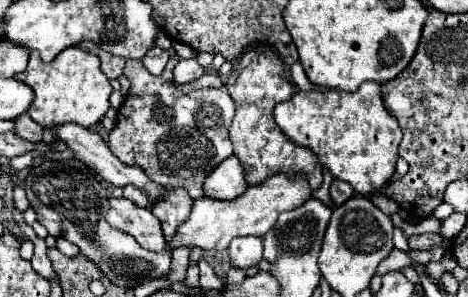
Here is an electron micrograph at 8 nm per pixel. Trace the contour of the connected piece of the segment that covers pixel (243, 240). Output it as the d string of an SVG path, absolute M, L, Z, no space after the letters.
M236 237L228 247L230 263L234 267L252 267L262 261L262 239L260 237Z

